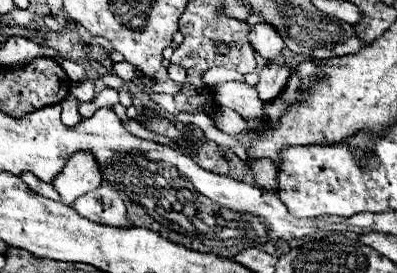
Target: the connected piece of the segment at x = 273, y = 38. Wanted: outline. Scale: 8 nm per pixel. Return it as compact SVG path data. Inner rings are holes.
M257 23L253 31L249 31L249 45L253 45L253 51L265 61L273 61L285 47L279 33L267 23Z

